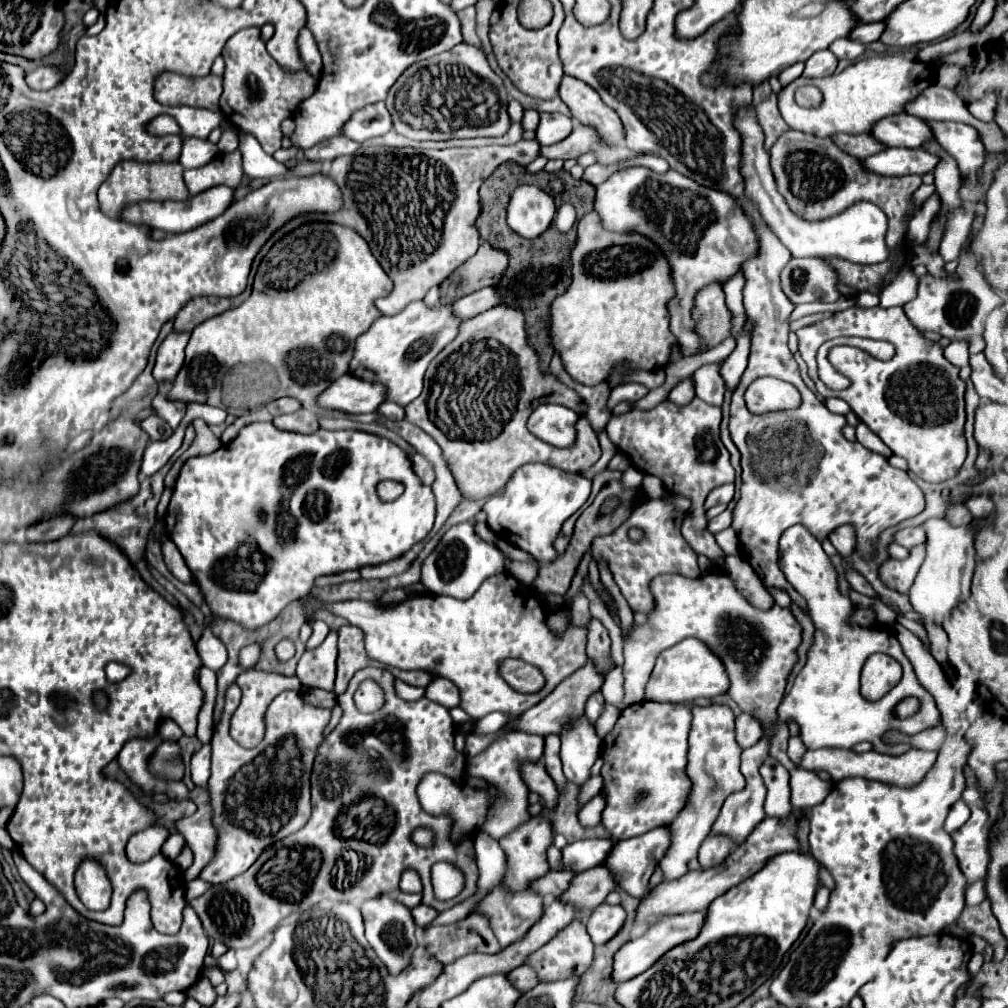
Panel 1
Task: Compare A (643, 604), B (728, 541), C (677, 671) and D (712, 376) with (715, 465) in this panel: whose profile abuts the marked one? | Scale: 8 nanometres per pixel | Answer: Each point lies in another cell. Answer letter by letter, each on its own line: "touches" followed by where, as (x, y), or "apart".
A: touches (685, 538)
B: touches (719, 545)
C: apart
D: touches (706, 402)

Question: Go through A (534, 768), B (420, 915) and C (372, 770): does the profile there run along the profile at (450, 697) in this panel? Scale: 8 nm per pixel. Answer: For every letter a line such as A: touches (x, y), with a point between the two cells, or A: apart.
A: apart
B: apart
C: touches (436, 702)

